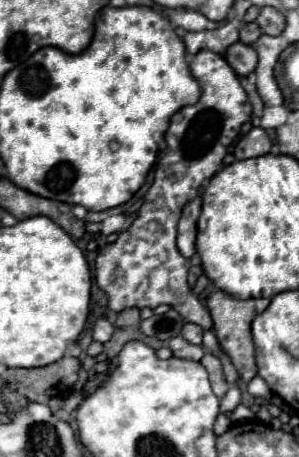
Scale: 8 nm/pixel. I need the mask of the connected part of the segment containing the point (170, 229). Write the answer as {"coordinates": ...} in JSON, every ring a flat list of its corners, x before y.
{"coordinates":[[199,51,189,69,201,85,201,99,173,115,171,127,165,133,165,149,155,167,155,181,145,195,137,219,127,231,119,233,115,243,101,247,97,255,97,285,107,295,107,307,115,313,127,307,155,309,157,305,167,303,179,311,183,319,197,323,203,329,211,329,213,323,209,311,187,285,191,259,183,257,177,249,177,223,183,205,191,201,201,185,219,171,227,147,239,135,241,125,251,121,251,103,247,103,247,93,241,87,237,73,221,55]]}

